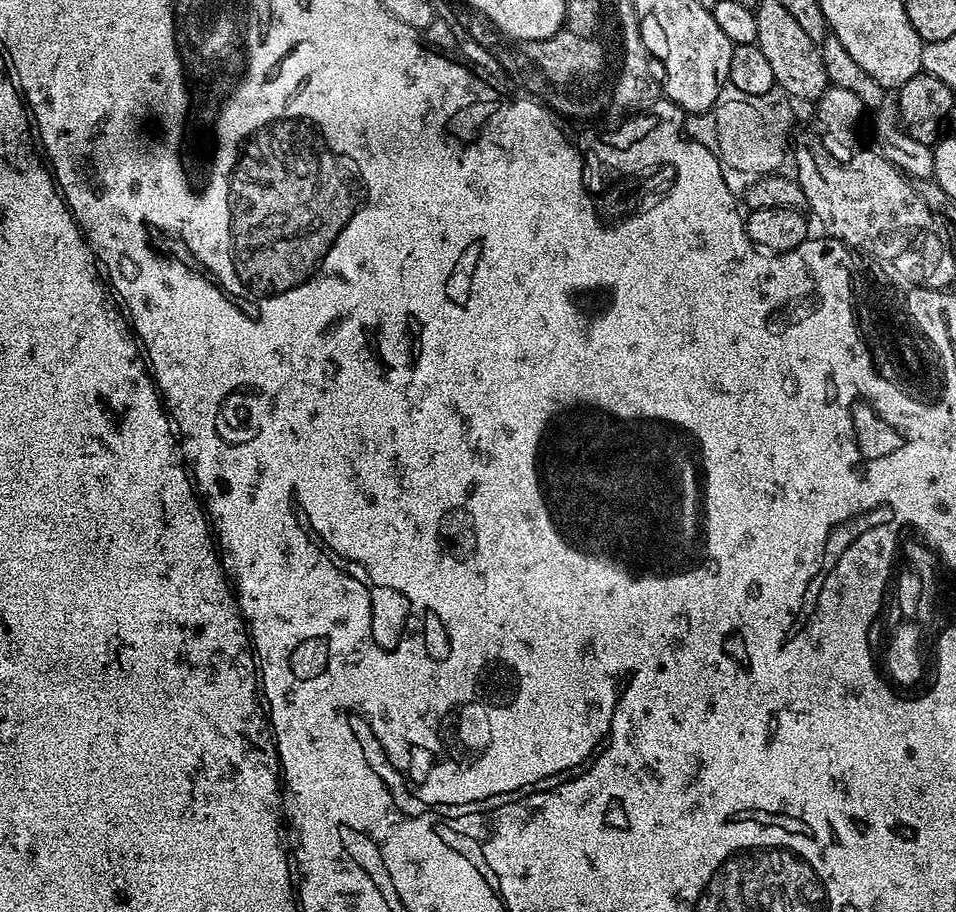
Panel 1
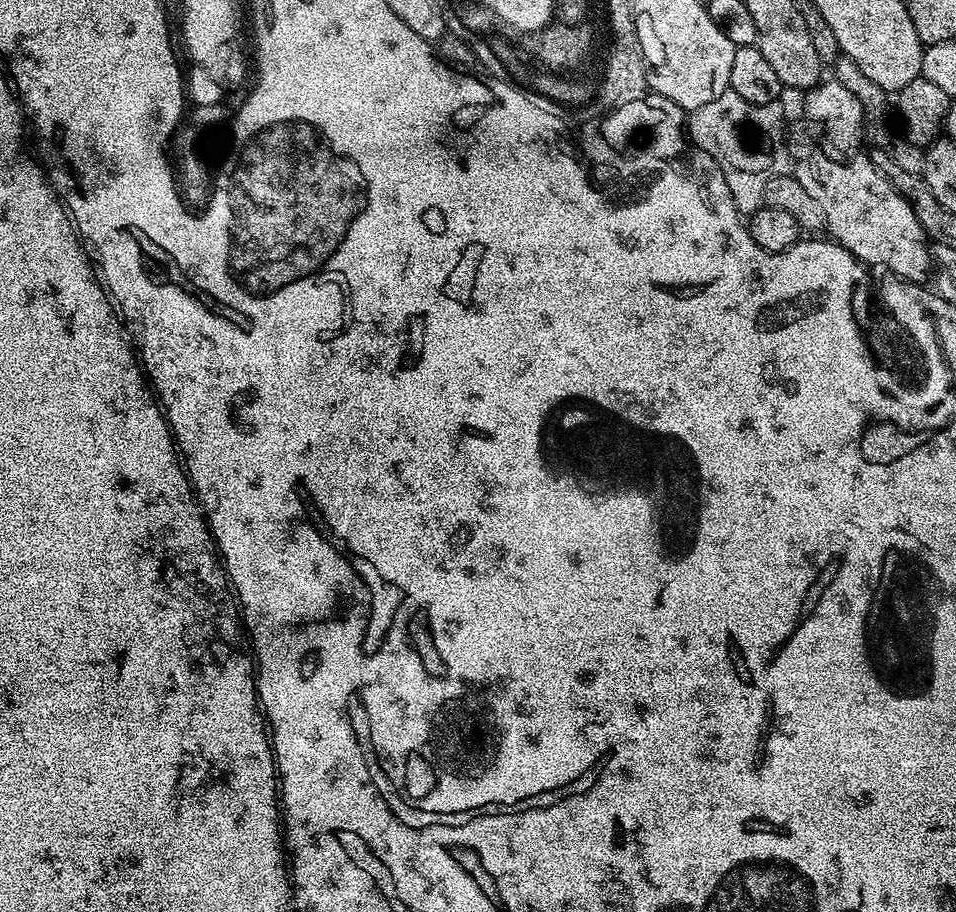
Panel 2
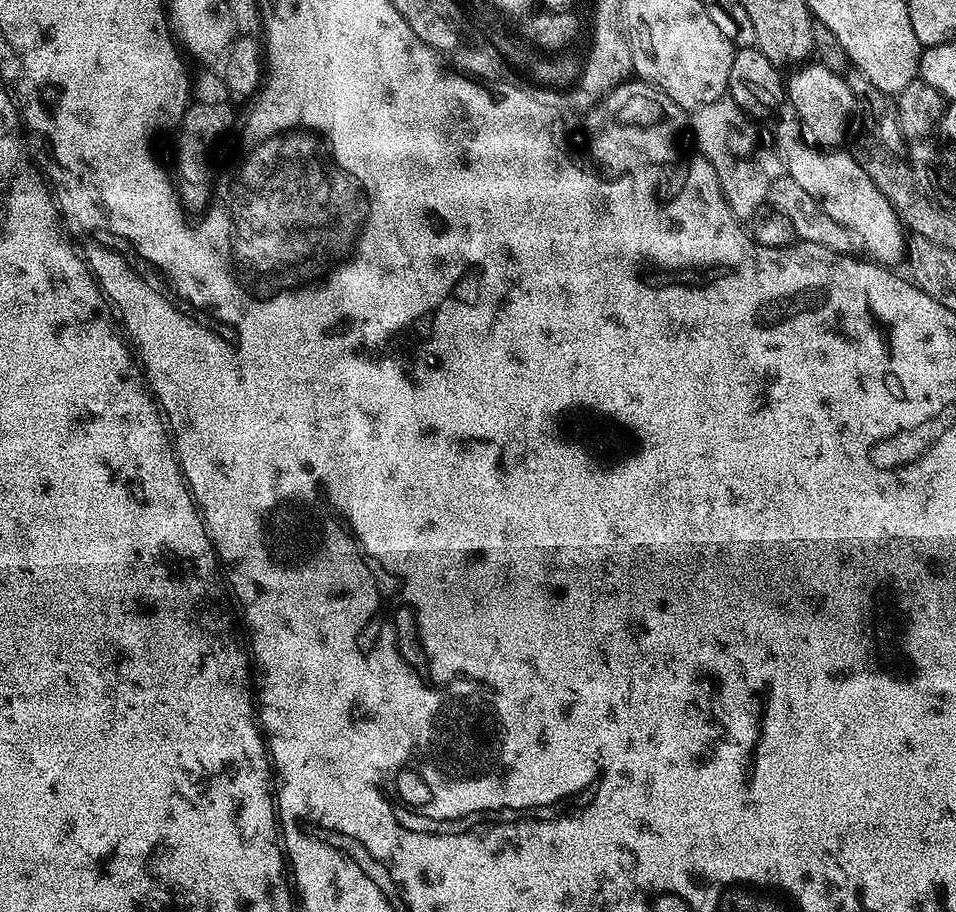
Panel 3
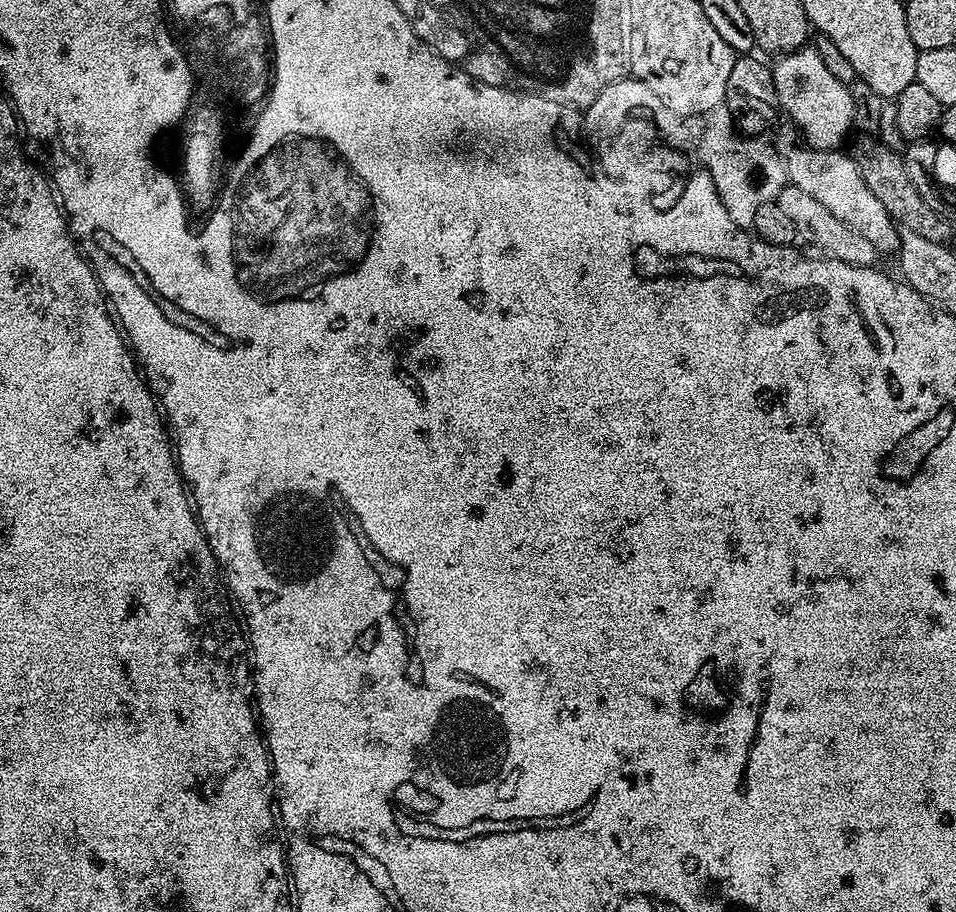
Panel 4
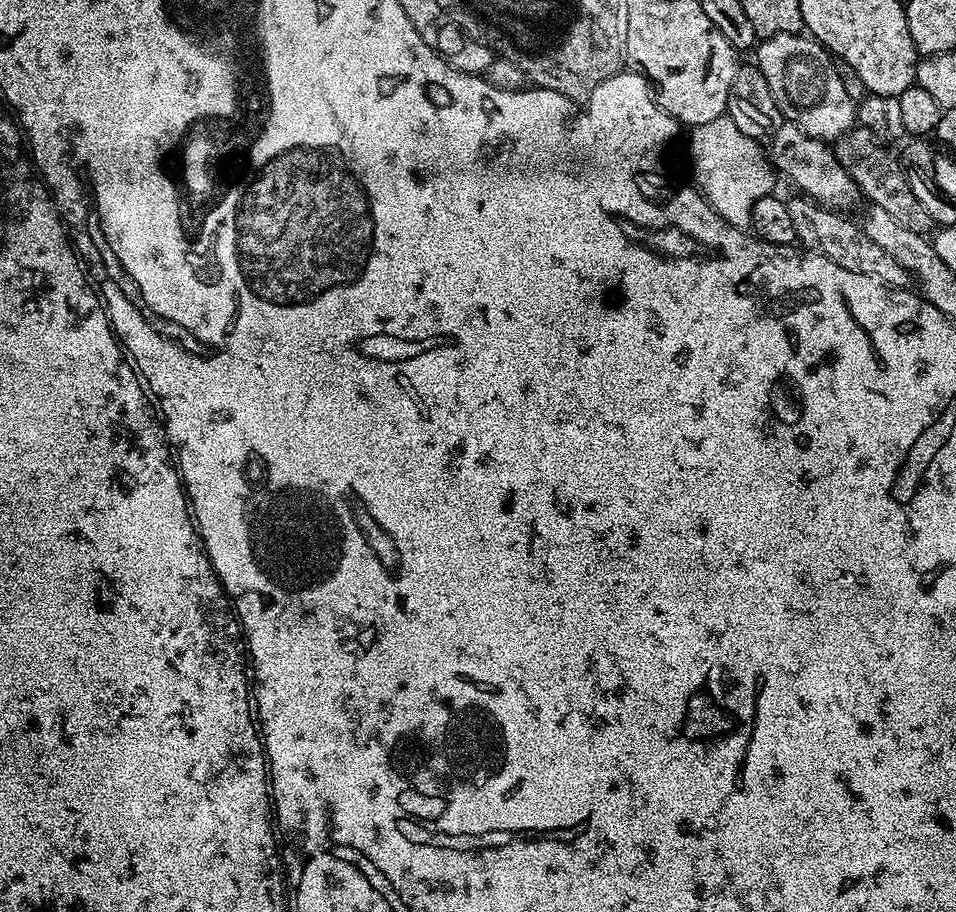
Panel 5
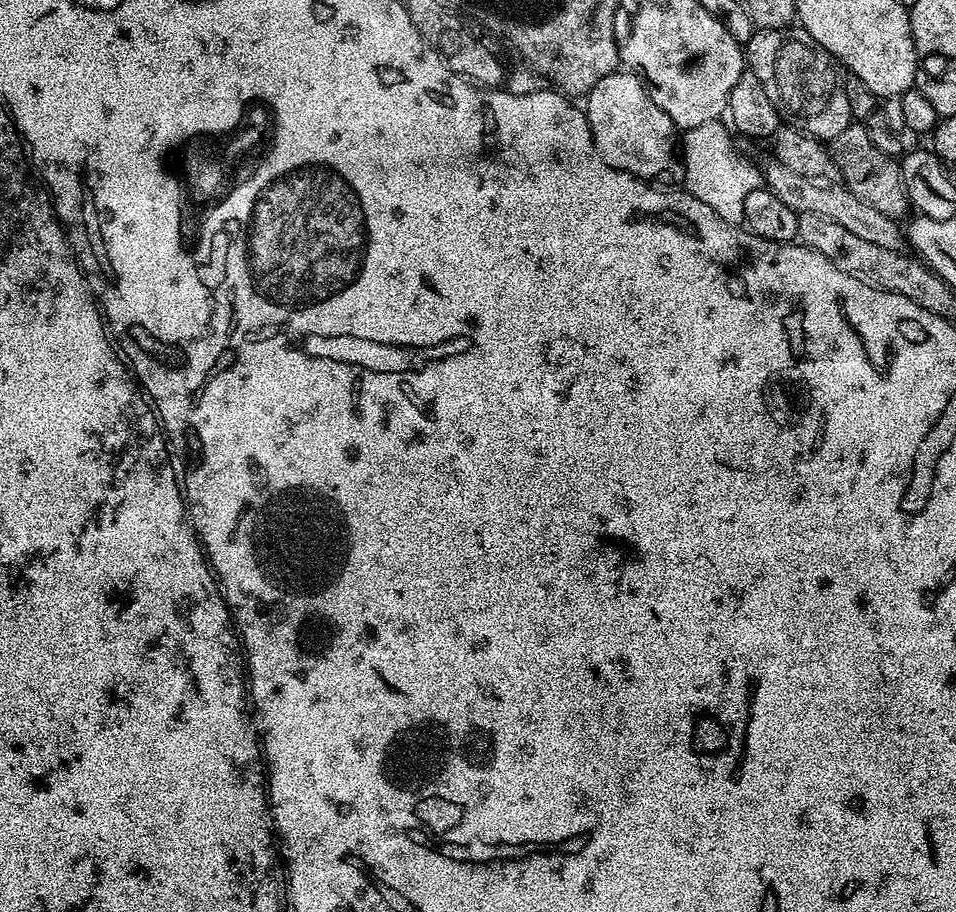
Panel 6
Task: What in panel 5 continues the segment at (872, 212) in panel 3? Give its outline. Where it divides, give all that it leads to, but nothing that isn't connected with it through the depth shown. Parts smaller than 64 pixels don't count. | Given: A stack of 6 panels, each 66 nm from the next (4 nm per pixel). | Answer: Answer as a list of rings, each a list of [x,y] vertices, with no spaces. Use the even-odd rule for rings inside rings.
[[[781,123],[771,133],[772,148],[770,144],[770,159],[779,175],[793,180],[799,191],[817,203],[848,210],[855,200],[861,199],[859,186],[850,178],[850,174],[836,160],[836,153],[825,141],[815,140],[807,136],[796,124]]]

